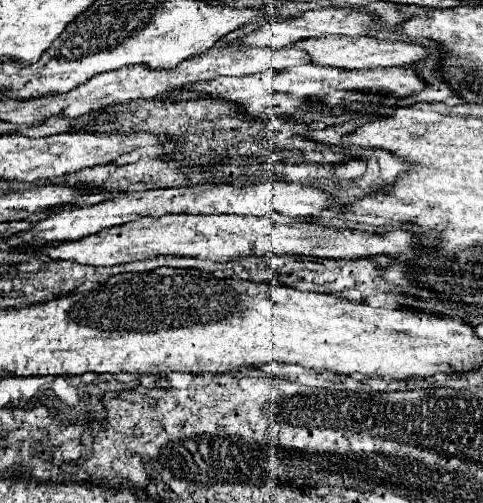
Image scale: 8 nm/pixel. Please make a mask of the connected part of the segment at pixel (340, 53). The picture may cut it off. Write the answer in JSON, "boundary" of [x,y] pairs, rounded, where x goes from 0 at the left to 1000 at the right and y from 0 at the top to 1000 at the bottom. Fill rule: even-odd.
{"boundary":[[[673,74],[673,78],[627,78],[607,85],[607,93],[627,97],[648,129],[702,133],[702,137],[776,137],[776,133],[839,133],[855,129],[884,109],[872,89],[834,82],[789,82],[768,74]]]}

